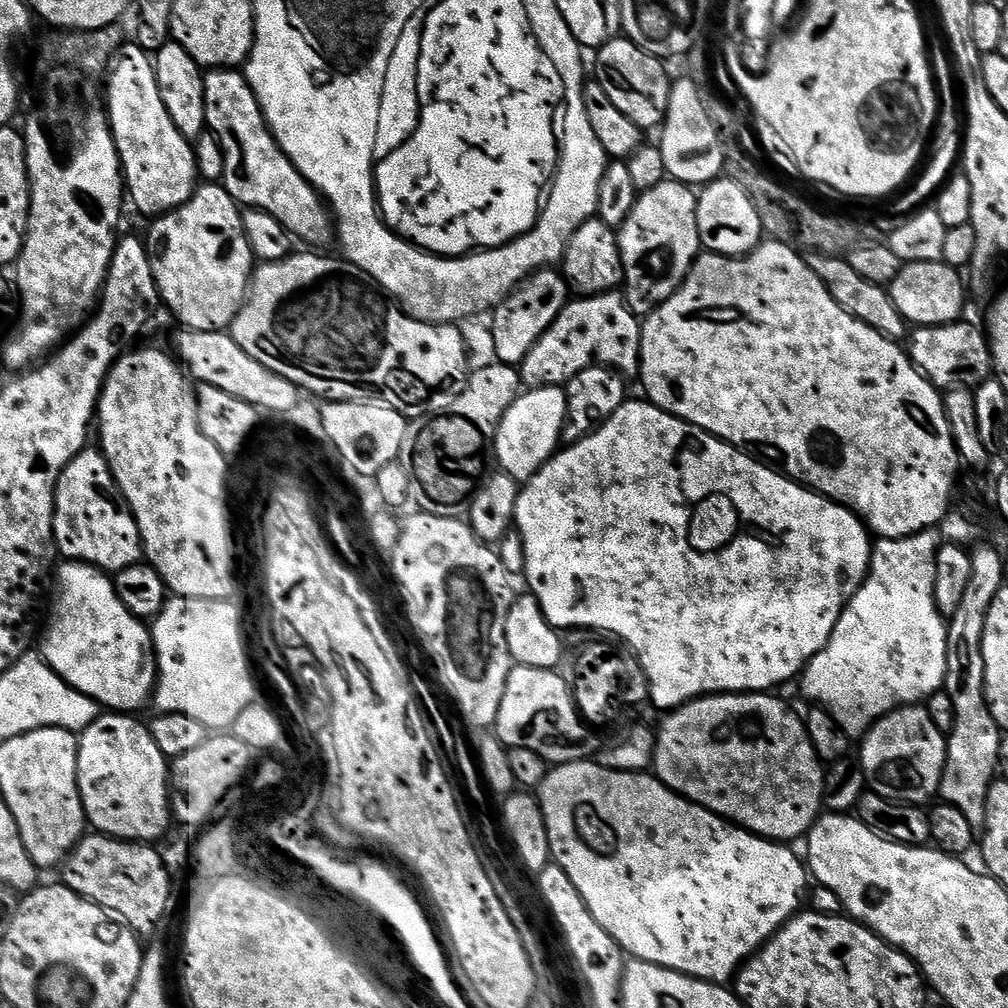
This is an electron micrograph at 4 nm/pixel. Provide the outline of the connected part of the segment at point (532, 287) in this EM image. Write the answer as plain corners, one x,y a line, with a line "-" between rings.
555,267
542,268
527,276
511,294
496,305
494,316
494,350
499,363
519,366
530,350
550,330
570,299
568,281

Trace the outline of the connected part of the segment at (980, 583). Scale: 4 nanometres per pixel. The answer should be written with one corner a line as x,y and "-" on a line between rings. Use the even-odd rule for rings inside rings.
983,542
971,549
972,573
970,586
966,586
966,595
958,610
947,621
946,638
946,678
943,691
950,694
954,702
954,726
947,733
948,753
944,763
944,773
940,779
939,799
962,810
962,815
974,826
976,833
984,831
986,810
988,809
988,791
997,779
1000,766
1000,738
1002,729
994,722
986,698
986,662
982,654
982,638
986,630
986,618
994,598
1006,587
1004,566
1006,560
989,542

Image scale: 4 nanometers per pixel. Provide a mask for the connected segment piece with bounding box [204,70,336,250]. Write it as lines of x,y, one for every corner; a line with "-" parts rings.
208,70
204,72
204,97
206,98
206,128
218,138
224,155
223,185
227,192
236,199
237,204
245,209
257,208
282,222
297,241
305,240
305,245
316,250
324,250
328,243
333,243
336,236
334,213
318,189
309,182
299,170
286,158
268,129
266,118
260,109
254,90
240,70

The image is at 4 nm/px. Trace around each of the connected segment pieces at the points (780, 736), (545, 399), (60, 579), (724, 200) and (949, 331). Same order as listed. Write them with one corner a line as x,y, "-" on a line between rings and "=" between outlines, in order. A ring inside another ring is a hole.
717,694
702,696
675,709
656,732
654,775
679,796
739,824
756,836
777,842
807,837
824,808
825,765
808,737
808,725
774,694
=
562,386
527,389
521,393
503,415
496,431
493,453
499,469
517,483
527,483
559,449
567,417
568,393
=
64,562
55,569
54,588
56,597
52,609
47,609
48,629
43,629
44,649
42,655
60,677
74,690
86,694
96,701
101,709
112,714
136,714
139,708
149,707
156,691
158,669
156,666
156,644
152,640
152,629
140,617
130,614
118,598
113,577
92,564
=
717,178
703,185
696,197
696,213
700,246
705,253
739,258
748,255
762,243
765,235
762,218
758,218
754,202
736,180
=
961,318
954,324
916,326
907,337
906,351
913,364
936,388
975,390
987,380
993,379
992,348
988,344
985,329
981,325
979,328
976,324
967,324
966,321

